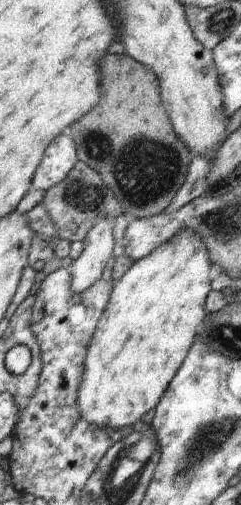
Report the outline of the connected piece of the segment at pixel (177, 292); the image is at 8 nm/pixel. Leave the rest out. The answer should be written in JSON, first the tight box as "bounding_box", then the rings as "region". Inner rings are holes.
{"bounding_box":[77,230,211,430],"region":[[[183,230],[151,255],[135,262],[114,283],[109,303],[89,342],[77,392],[77,409],[87,425],[98,430],[122,430],[134,426],[158,406],[194,344],[207,315],[205,300],[211,291],[210,269],[211,262],[202,239],[193,232]]]}

